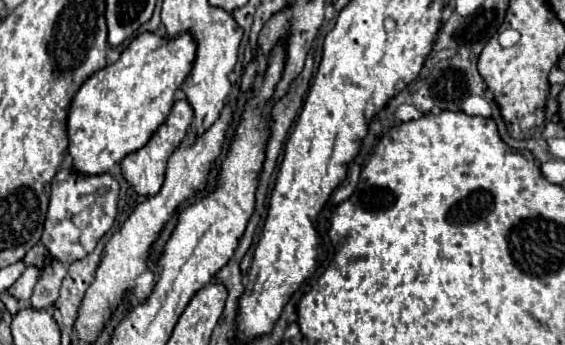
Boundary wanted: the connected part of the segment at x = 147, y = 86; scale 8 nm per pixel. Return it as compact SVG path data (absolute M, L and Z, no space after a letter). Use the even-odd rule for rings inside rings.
M156 32L136 36L120 58L90 76L72 100L68 114L68 154L82 174L110 172L130 152L140 150L174 106L174 94L184 84L196 58L196 40L190 32L174 40Z

